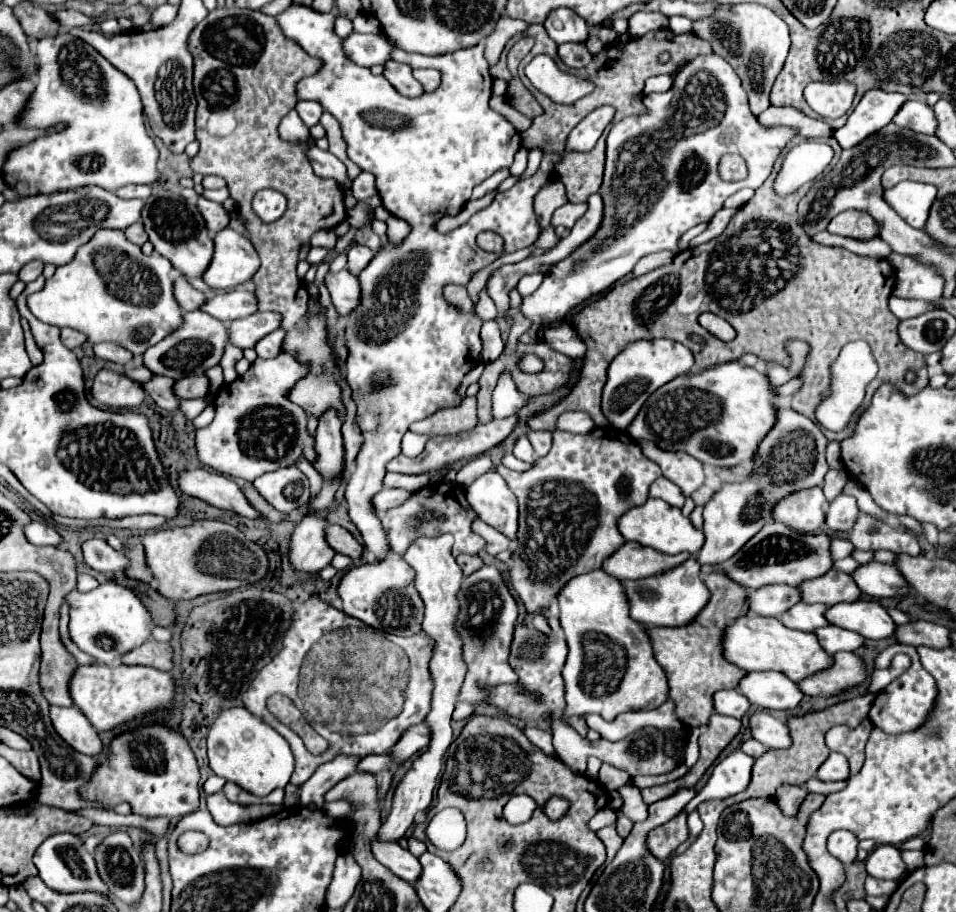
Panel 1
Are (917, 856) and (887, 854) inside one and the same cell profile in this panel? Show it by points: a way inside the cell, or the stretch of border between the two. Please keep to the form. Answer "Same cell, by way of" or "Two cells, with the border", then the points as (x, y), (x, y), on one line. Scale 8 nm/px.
Two cells, with the border (902, 853), (903, 861), (905, 861), (906, 863), (908, 873)

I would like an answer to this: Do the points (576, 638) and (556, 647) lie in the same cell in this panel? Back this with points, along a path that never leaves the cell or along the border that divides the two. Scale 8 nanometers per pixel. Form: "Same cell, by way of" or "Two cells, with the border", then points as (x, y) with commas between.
Two cells, with the border (560, 716), (566, 707), (562, 668), (565, 666), (569, 654), (569, 648), (564, 637)

